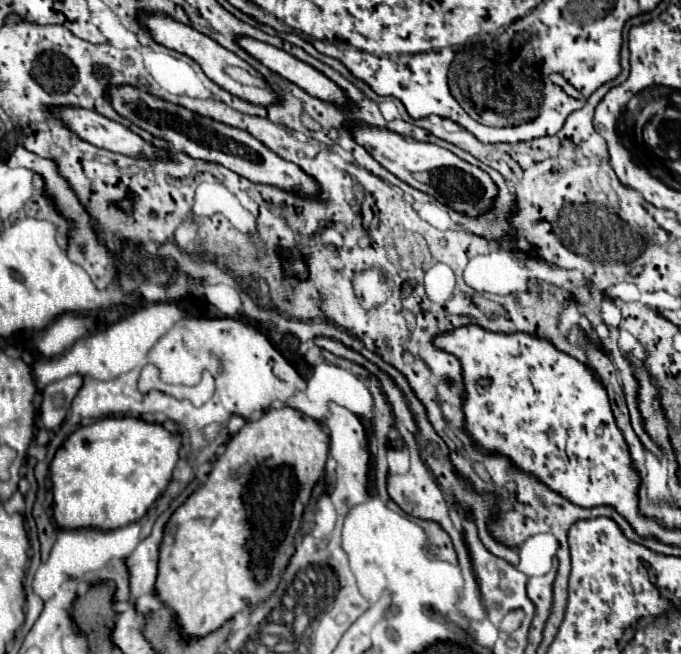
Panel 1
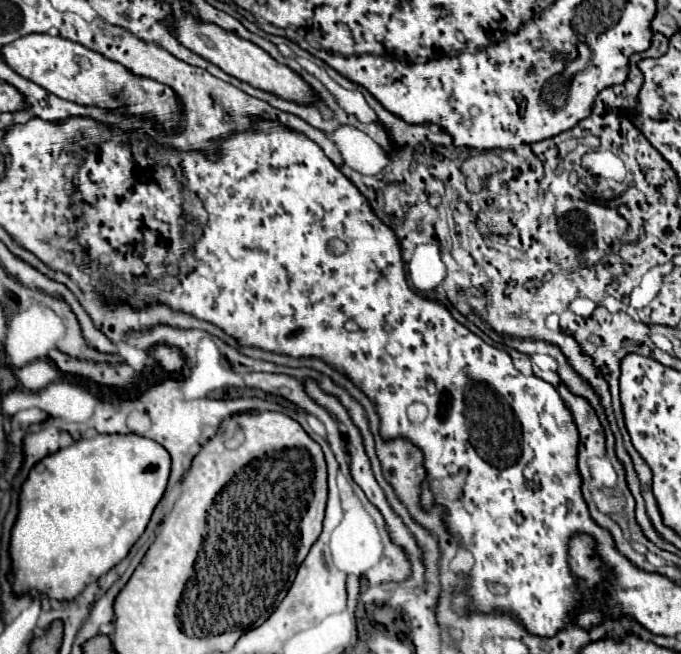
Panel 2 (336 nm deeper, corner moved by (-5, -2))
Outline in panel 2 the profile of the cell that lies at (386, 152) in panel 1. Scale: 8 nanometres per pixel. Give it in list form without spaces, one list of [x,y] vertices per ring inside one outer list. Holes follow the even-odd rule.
[[[177,12],[177,16],[175,16],[173,34],[189,50],[197,52],[205,60],[219,66],[223,72],[259,88],[259,90],[277,94],[279,98],[289,100],[289,102],[313,102],[313,90],[309,90],[309,84],[297,72],[289,70],[289,66],[285,66],[285,64],[279,64],[265,50],[261,50],[259,46],[255,46],[249,40],[243,40],[243,38],[231,34],[231,32],[225,32],[215,24],[203,24],[195,16],[181,14],[181,12]]]

